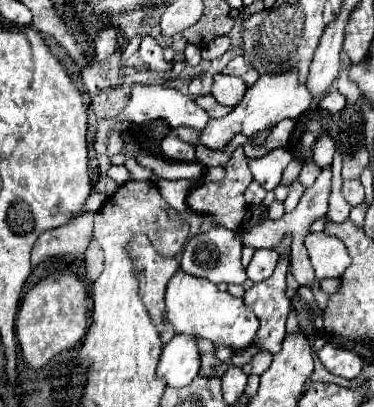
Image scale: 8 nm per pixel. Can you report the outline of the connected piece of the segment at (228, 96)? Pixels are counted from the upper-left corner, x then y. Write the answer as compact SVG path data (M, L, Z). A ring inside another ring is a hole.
M214 74L212 82L212 96L224 106L236 106L246 92L246 84L236 76L228 74Z

